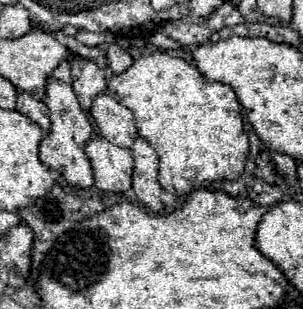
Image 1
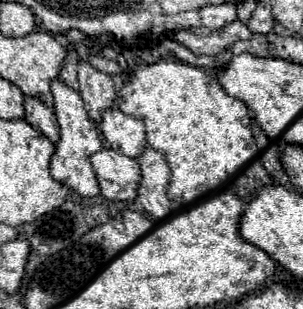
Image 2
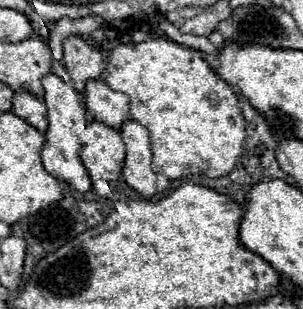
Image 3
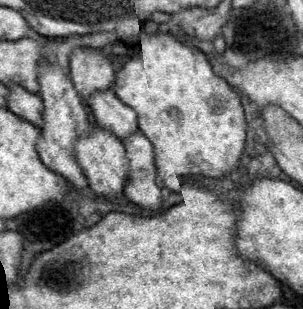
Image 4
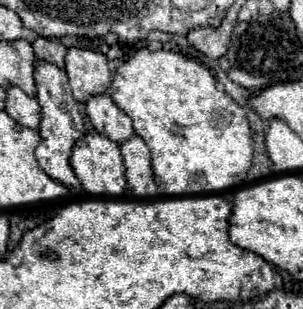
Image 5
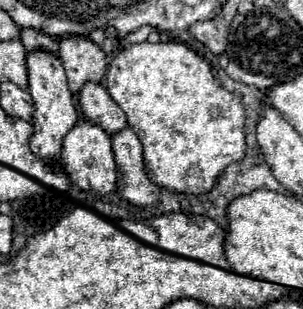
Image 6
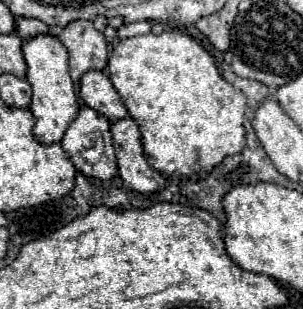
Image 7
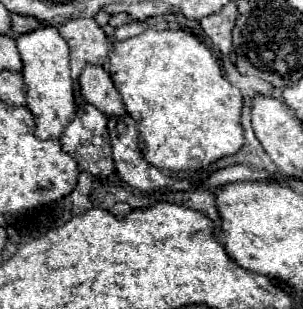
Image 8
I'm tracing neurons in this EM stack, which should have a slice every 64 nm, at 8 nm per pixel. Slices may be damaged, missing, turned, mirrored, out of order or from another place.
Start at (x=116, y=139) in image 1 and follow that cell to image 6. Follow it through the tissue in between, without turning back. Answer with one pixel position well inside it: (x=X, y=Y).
(x=96, y=103)

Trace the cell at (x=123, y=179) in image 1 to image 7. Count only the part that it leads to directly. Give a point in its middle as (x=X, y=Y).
(x=88, y=140)

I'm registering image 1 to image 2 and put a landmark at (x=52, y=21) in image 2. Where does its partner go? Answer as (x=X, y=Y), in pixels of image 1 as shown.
(x=47, y=22)

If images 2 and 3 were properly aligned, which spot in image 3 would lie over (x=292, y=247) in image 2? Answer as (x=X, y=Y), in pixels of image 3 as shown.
(x=296, y=254)

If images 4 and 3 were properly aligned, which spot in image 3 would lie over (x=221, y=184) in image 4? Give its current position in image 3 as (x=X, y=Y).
(x=220, y=184)

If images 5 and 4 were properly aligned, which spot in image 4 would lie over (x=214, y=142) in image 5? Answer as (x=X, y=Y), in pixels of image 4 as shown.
(x=211, y=126)

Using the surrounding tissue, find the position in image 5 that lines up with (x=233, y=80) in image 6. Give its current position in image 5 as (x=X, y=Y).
(x=236, y=85)

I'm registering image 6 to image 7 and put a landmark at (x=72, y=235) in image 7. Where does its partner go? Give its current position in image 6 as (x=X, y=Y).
(x=75, y=223)

